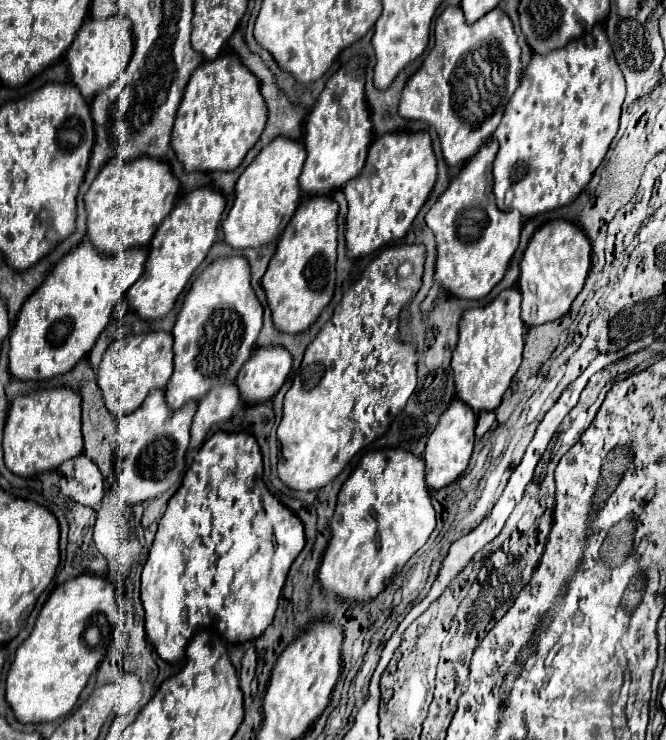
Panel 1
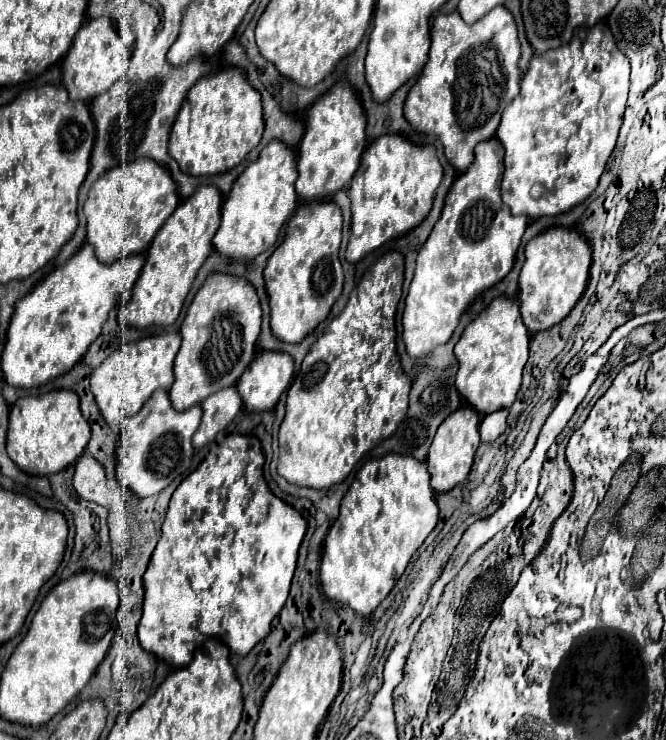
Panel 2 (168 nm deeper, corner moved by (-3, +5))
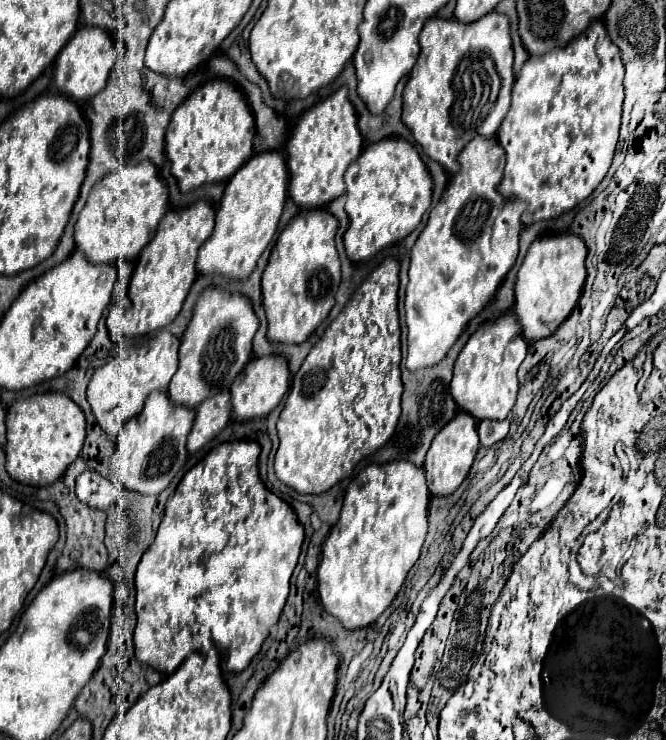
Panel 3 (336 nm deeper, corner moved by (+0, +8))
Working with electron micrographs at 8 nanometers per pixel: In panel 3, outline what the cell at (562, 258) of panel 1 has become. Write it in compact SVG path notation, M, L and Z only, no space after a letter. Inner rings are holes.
M553 234L531 244L515 282L515 316L529 342L551 336L573 312L587 276L585 256L587 248L575 234Z

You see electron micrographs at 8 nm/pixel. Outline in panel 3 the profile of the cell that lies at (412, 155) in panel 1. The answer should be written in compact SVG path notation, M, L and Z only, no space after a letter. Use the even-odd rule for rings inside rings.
M385 138L369 144L345 172L349 228L343 236L347 258L365 262L385 246L409 236L431 204L433 178L417 148L403 138Z

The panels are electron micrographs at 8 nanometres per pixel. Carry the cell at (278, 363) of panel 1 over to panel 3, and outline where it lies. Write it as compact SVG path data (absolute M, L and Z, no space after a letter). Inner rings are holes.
M263 356L263 358L253 358L243 370L241 376L231 386L231 406L233 406L233 418L243 422L251 418L261 418L267 416L287 394L289 390L289 368L287 360L283 356Z

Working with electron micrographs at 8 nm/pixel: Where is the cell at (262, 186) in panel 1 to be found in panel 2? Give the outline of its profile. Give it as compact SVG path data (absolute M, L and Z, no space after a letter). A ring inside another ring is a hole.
M274 139L270 145L266 145L260 151L260 157L234 181L226 203L222 205L222 223L214 235L214 249L224 253L230 259L236 259L236 261L254 259L260 253L264 253L266 249L270 249L278 239L282 225L296 211L298 195L294 191L294 183L296 183L296 153L290 147L284 147L284 143Z

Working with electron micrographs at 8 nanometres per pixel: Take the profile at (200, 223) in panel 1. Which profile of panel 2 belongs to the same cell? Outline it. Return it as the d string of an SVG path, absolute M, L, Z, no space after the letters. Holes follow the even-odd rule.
M214 185L198 187L192 197L188 197L176 211L168 217L164 227L152 239L146 265L134 285L130 301L120 309L120 319L132 327L150 327L150 325L172 325L182 309L182 303L192 287L192 281L206 261L206 257L214 251L212 237L220 227L220 207L222 195Z

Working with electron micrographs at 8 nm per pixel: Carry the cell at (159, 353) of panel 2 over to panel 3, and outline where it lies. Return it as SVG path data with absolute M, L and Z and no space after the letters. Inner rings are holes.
M159 332L149 342L141 346L127 346L121 348L119 354L109 360L105 366L95 370L89 388L87 388L87 402L91 406L93 416L97 418L99 428L113 440L121 434L121 428L127 420L137 416L145 404L145 398L155 392L167 392L167 386L177 372L179 360L179 338L175 338L171 332Z

